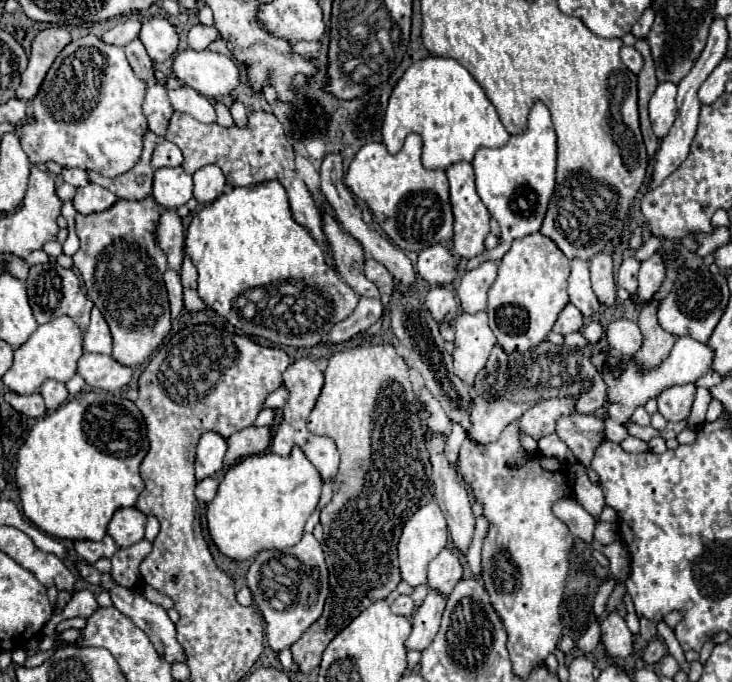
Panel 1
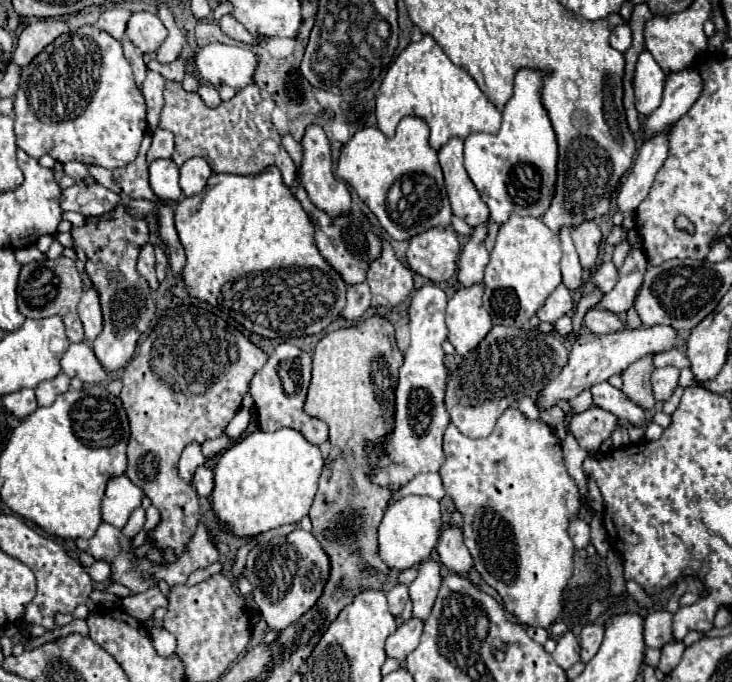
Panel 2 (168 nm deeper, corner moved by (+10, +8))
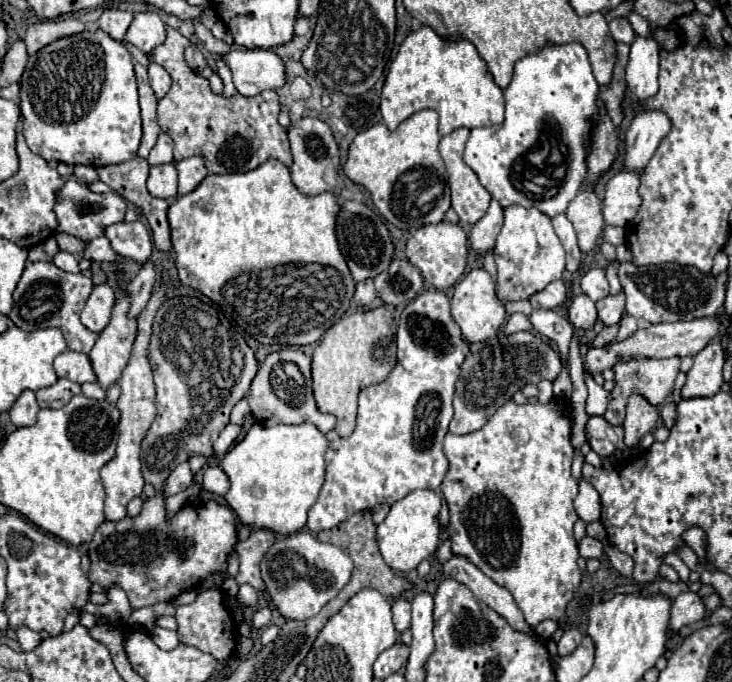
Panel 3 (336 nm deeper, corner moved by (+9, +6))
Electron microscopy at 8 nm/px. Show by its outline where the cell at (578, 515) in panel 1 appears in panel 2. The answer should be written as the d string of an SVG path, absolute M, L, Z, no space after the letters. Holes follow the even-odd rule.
M582 518L572 520L568 532L570 532L570 538L574 540L574 546L578 550L582 550L582 548L586 548L590 544L590 528L588 528L588 524Z

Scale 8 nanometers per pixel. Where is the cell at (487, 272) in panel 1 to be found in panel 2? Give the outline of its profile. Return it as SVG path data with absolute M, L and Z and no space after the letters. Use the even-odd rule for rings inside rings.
M488 222L474 228L470 234L468 244L462 248L460 260L458 260L458 280L462 286L472 286L476 282L482 282L484 268L488 264L488 250L484 248L484 238L488 234Z

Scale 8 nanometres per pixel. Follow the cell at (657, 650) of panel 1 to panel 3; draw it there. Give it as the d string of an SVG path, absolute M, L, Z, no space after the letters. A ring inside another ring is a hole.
M681 592L671 602L671 618L669 618L669 632L667 636L677 634L683 626L689 626L705 616L705 606L701 596L695 592Z

